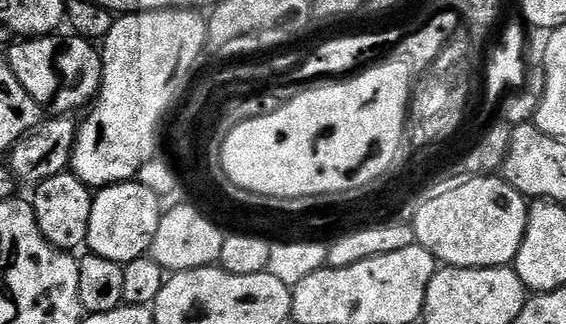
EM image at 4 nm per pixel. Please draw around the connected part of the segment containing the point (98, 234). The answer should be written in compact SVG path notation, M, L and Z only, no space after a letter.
M125 182L123 184L110 184L101 188L93 195L92 209L90 210L90 226L88 227L87 251L94 256L110 258L110 262L125 265L134 262L140 256L149 255L154 234L158 234L158 226L162 215L161 197L156 196L152 190L139 182Z

